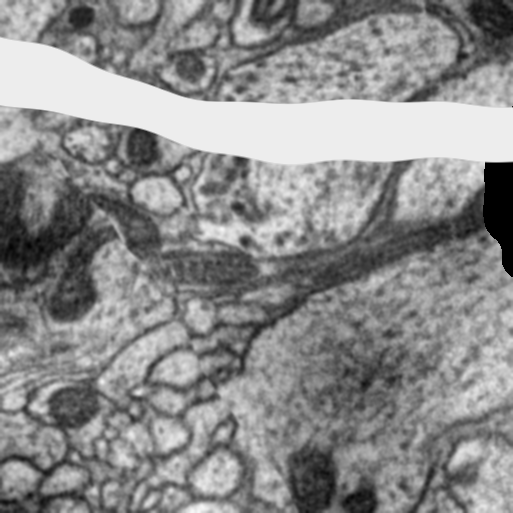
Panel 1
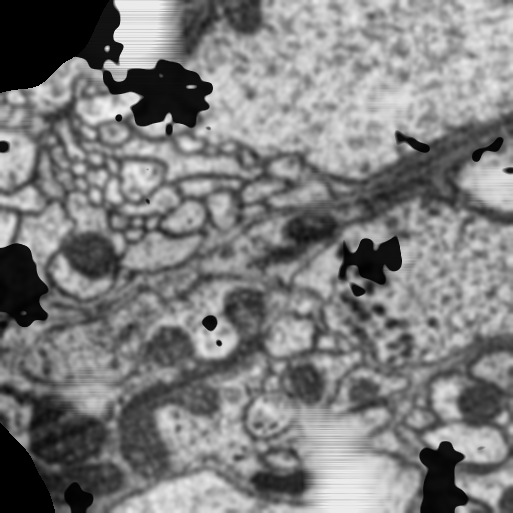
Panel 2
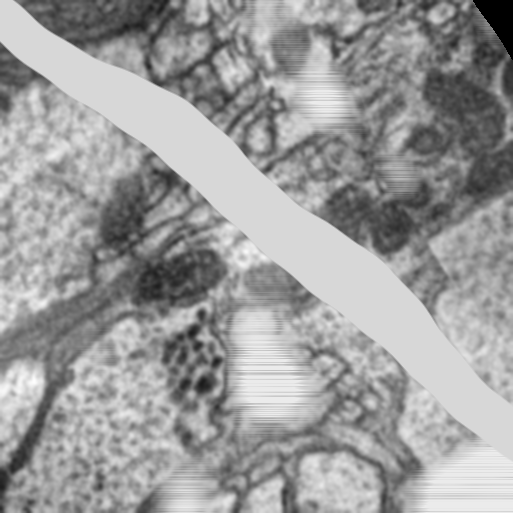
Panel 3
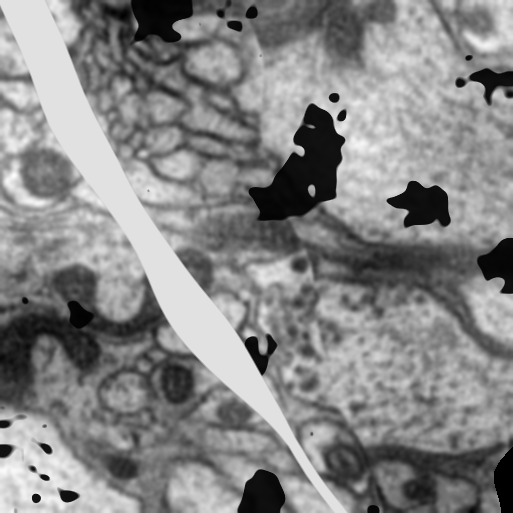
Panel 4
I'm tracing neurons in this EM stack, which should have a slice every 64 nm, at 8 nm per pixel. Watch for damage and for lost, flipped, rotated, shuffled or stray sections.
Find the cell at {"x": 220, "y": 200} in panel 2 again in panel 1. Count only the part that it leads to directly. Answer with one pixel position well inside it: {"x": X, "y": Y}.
{"x": 202, "y": 313}

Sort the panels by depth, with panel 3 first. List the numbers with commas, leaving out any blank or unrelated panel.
3, 2, 4, 1

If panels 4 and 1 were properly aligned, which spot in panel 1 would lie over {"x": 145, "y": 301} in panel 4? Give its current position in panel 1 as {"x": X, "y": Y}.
{"x": 124, "y": 227}

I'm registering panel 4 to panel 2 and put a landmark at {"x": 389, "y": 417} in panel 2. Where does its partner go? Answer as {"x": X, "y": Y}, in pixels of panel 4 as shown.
{"x": 247, "y": 444}

